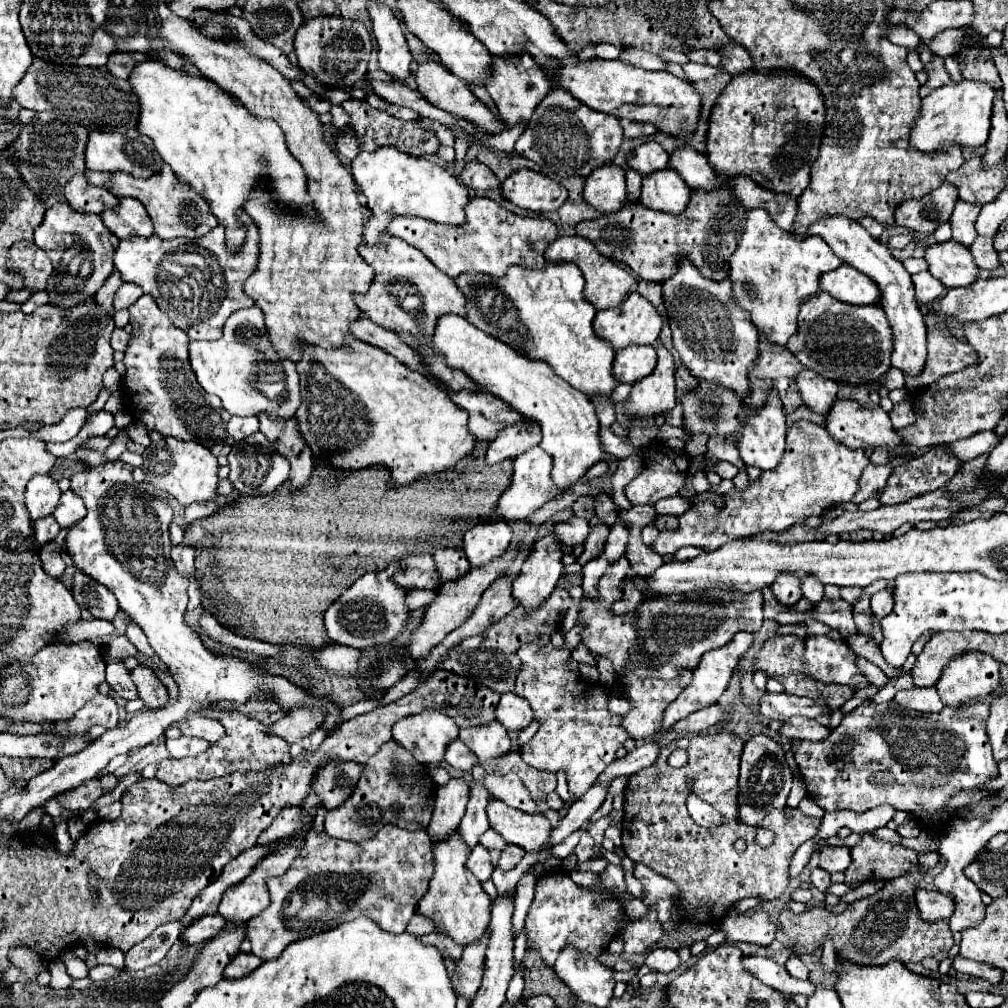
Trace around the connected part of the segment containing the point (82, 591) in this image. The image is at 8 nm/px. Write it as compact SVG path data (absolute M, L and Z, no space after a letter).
M76 572L74 582L72 582L72 596L80 604L80 608L88 610L94 618L114 620L118 612L118 602L114 594L106 586L94 582L86 574Z

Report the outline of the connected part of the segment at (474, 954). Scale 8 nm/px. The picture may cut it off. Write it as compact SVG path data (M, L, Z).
M490 932L484 934L476 944L470 944L464 948L462 958L456 962L456 970L450 976L450 984L454 986L456 996L464 996L468 1004L474 1000L474 994L480 988L482 972L484 972L484 952L488 944Z

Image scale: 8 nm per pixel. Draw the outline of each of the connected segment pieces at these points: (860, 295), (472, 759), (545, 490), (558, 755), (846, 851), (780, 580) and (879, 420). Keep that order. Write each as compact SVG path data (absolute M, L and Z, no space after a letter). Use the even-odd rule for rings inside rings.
M842 264L832 272L822 274L820 286L824 292L846 304L866 306L866 304L876 304L880 300L878 286L870 278L866 278L866 274L846 264Z
M454 740L448 748L446 748L446 762L456 768L456 770L464 770L464 772L470 772L476 764L478 764L478 758L472 754L472 750L460 742L460 740Z
M532 448L526 454L518 456L514 460L514 474L512 474L512 482L506 488L506 492L500 496L498 500L498 508L492 514L490 522L516 522L516 520L526 520L534 510L542 508L548 500L560 498L562 494L566 494L568 490L560 490L554 480L552 480L552 458L550 454L546 454L542 448Z
M524 644L518 650L518 656L522 660L522 670L518 672L514 692L530 702L534 720L540 722L534 738L520 748L522 760L528 766L546 772L558 772L564 768L570 794L580 798L606 770L606 766L616 760L616 750L630 736L620 726L620 716L612 716L608 712L605 687L586 683L566 668L566 662L570 660L566 646L554 648L552 644Z
M824 848L820 852L820 862L818 868L826 870L828 874L834 872L844 872L850 866L850 848Z
M780 574L772 584L772 592L782 606L796 606L798 600L802 598L800 580L794 574Z
M836 400L834 408L826 416L826 428L830 434L834 434L838 442L846 444L848 448L862 448L862 450L884 448L890 454L894 454L904 446L904 442L898 438L898 432L890 422L890 416L878 404L860 406L858 402L852 400Z

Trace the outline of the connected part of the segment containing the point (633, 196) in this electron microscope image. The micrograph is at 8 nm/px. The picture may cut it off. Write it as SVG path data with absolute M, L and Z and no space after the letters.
M628 170L626 172L626 190L630 194L630 202L638 202L640 198L640 184L642 184L642 176L636 170Z

